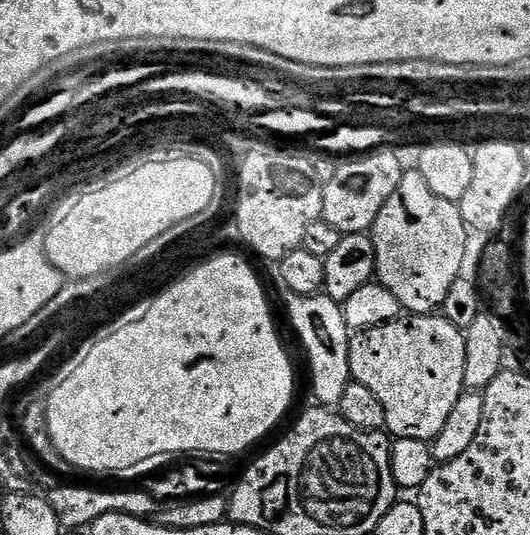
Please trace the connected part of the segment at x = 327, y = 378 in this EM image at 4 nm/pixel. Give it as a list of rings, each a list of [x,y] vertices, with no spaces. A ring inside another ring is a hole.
[[[323,292],[314,296],[288,294],[285,299],[288,322],[308,353],[308,366],[312,369],[312,390],[316,393],[315,401],[325,408],[339,407],[342,392],[346,392],[349,382],[353,381],[348,347],[350,331],[344,319],[344,307],[341,303],[330,300]]]

